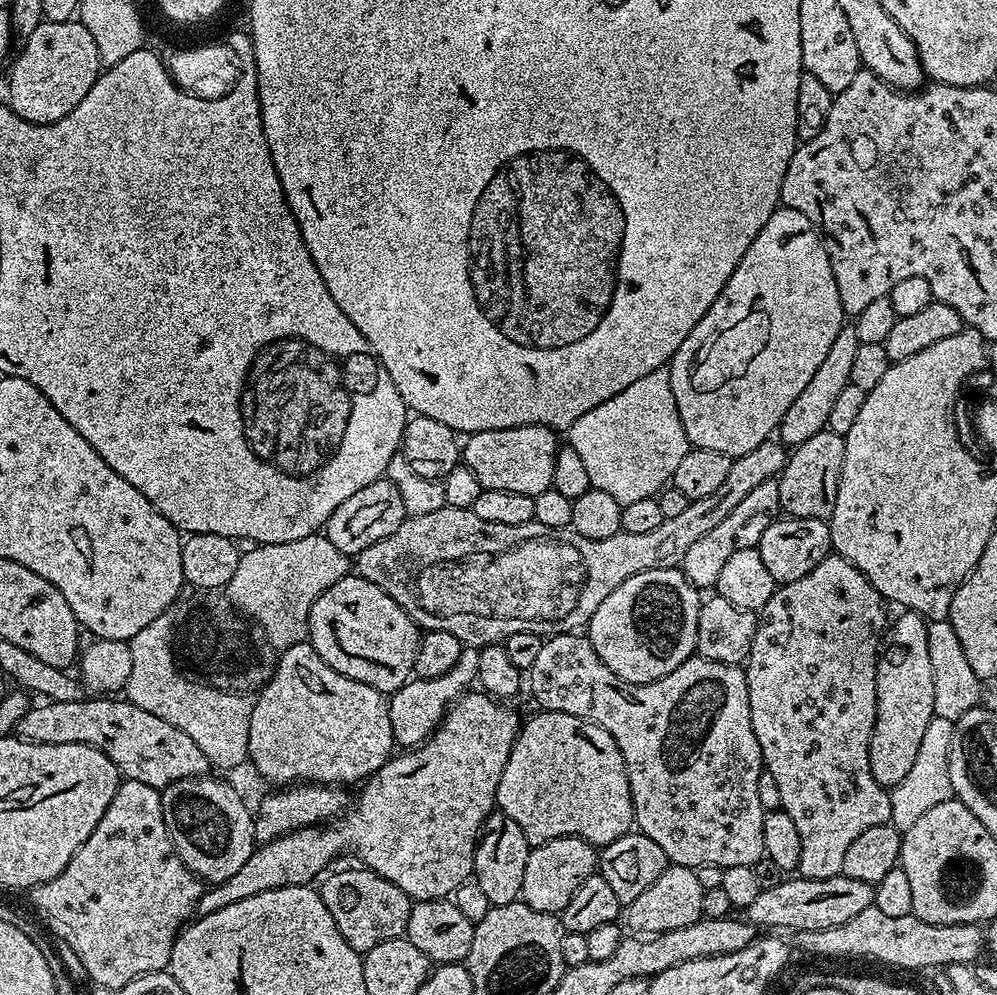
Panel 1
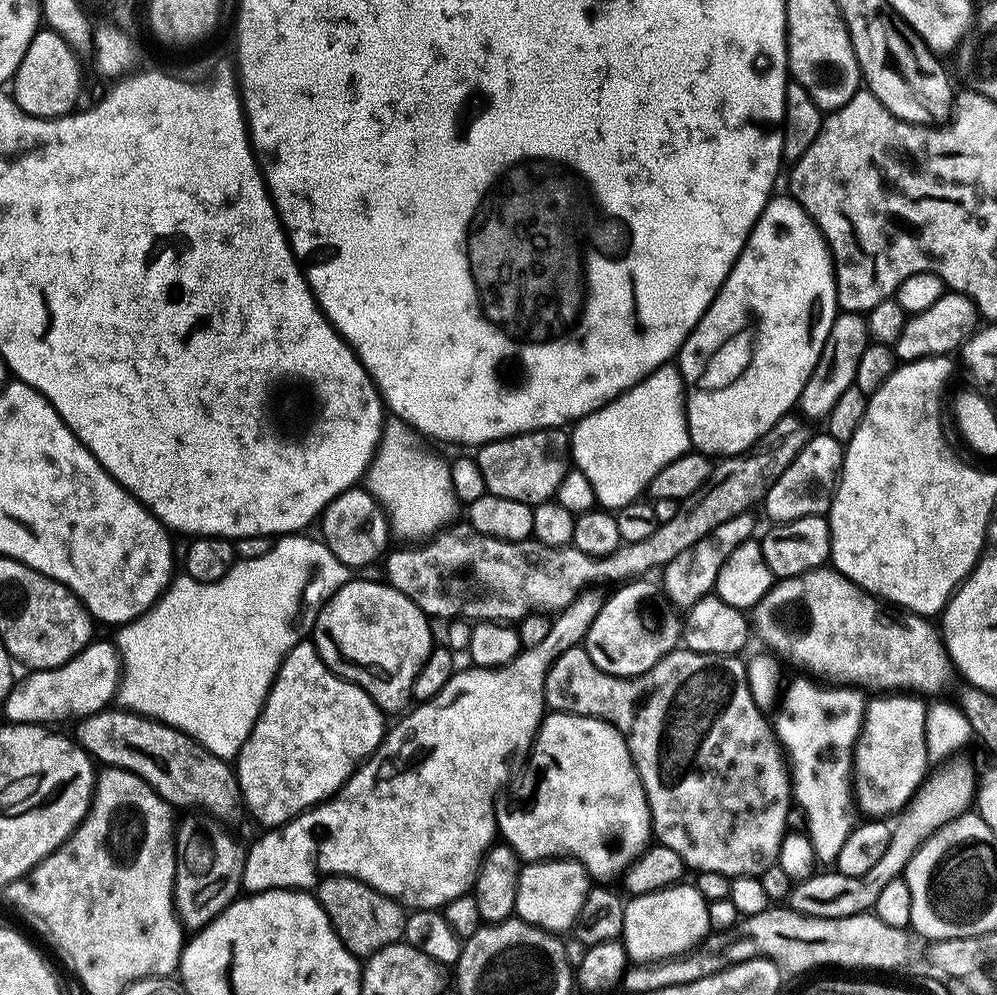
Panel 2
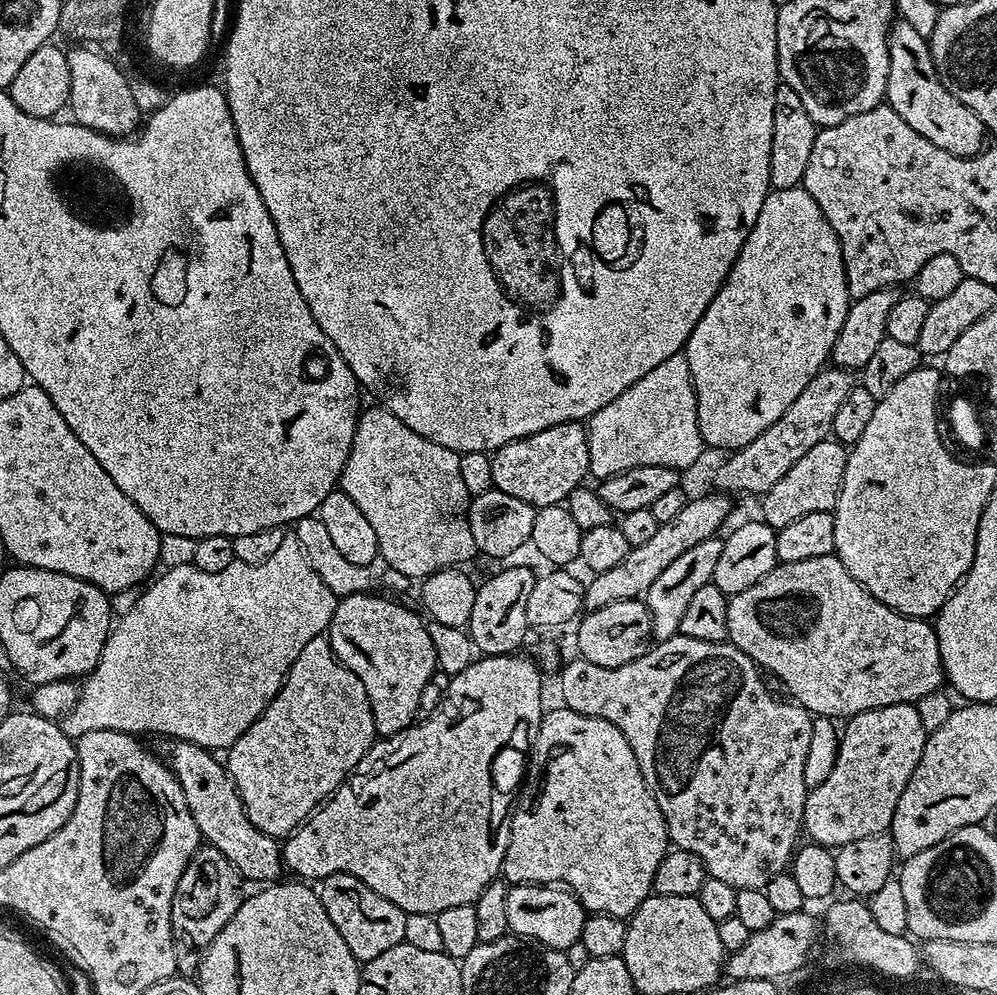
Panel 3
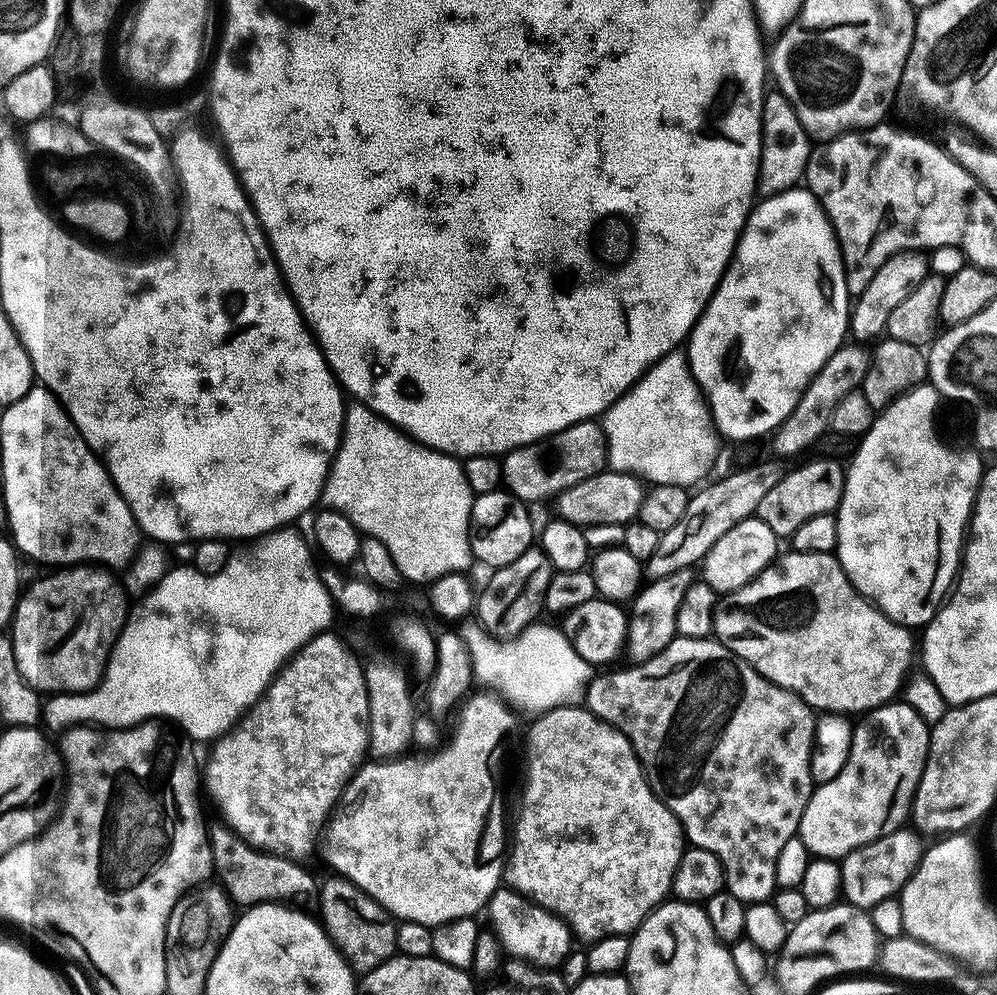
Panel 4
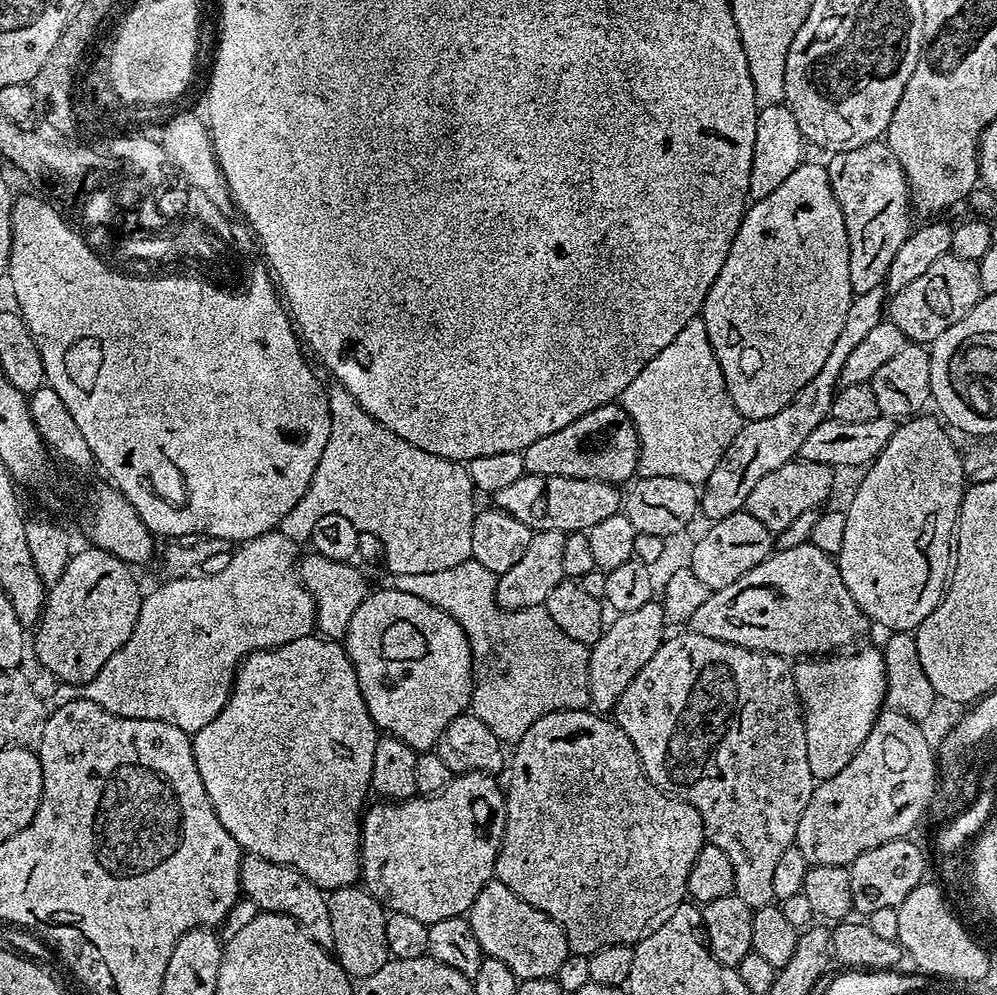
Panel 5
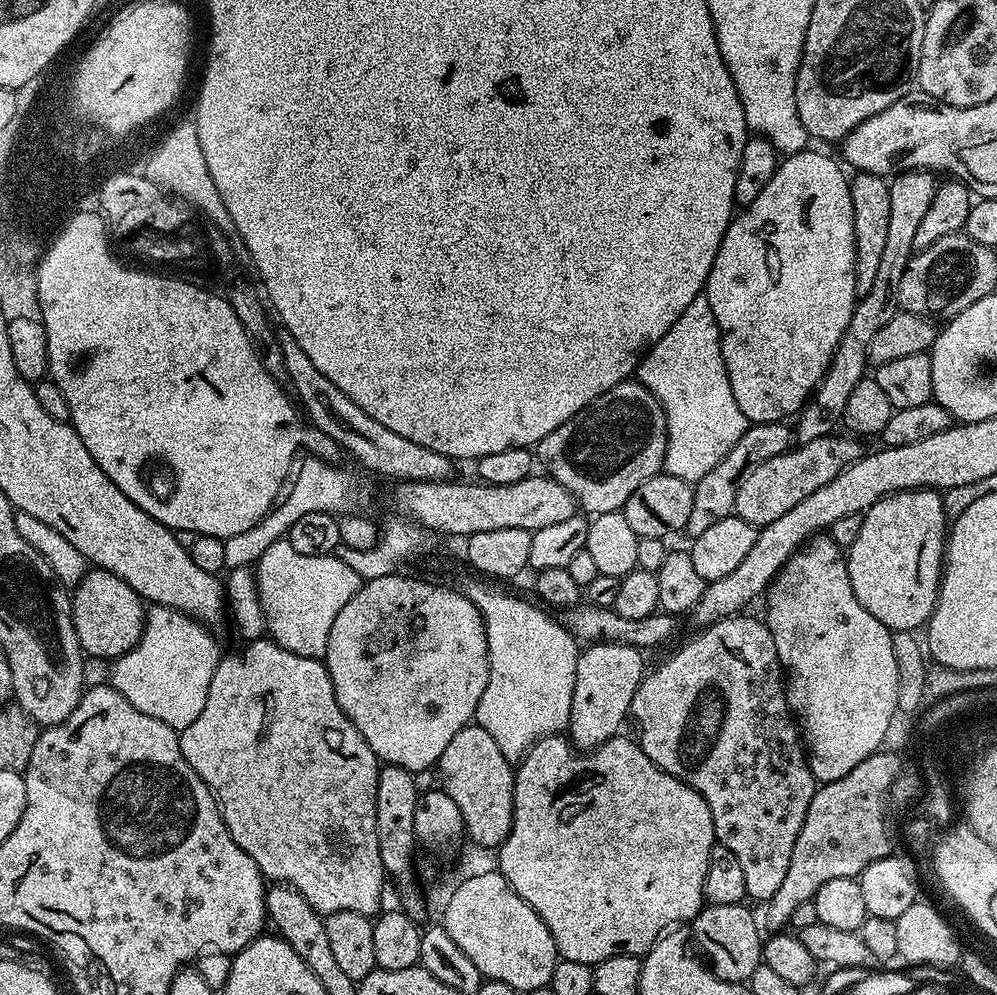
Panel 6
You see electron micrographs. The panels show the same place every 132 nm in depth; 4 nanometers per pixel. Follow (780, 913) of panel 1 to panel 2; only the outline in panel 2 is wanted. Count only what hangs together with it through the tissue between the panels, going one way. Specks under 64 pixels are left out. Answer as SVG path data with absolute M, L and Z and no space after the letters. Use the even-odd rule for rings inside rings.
M950 758L937 765L925 777L924 783L907 806L900 810L892 824L886 854L878 858L878 863L873 869L862 876L848 876L835 870L824 870L801 880L792 889L791 907L804 916L818 918L850 918L871 913L876 907L878 895L883 887L903 875L910 858L921 845L941 826L948 824L954 817L963 815L971 807L976 793L976 775L974 776L973 768L966 761L956 759Z

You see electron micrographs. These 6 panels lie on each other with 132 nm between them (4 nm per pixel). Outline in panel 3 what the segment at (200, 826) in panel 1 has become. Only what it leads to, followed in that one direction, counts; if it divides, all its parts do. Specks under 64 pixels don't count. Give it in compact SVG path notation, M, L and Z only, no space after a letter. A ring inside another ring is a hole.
M211 846L197 848L195 856L178 882L172 903L174 962L179 975L192 978L199 973L204 951L214 942L214 938L218 938L220 931L240 909L240 884L242 885L242 877L222 853Z

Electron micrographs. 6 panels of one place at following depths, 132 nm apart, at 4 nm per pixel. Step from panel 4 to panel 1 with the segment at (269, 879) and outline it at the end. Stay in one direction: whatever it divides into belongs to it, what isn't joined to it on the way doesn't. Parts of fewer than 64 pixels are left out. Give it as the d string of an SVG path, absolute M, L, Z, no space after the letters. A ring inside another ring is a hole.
M81 698L70 702L40 702L40 705L29 707L27 714L18 722L15 735L21 740L29 740L35 744L85 744L91 748L102 750L110 762L120 771L124 780L146 782L146 786L163 790L173 780L194 780L209 771L210 765L206 754L198 750L198 742L190 738L178 726L134 706L127 698Z

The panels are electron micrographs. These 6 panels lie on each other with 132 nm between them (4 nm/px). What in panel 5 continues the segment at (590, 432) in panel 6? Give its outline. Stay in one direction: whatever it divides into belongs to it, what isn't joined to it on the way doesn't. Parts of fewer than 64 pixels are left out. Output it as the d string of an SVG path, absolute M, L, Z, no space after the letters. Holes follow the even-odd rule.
M612 406L595 408L578 418L570 426L558 430L554 434L546 434L546 438L538 438L524 453L524 470L530 476L573 476L587 480L606 480L610 484L619 485L633 479L637 471L638 452L635 447L624 448L630 444L630 433L633 431L627 416L617 412ZM596 432L596 440L592 437ZM621 480L621 481L620 481Z

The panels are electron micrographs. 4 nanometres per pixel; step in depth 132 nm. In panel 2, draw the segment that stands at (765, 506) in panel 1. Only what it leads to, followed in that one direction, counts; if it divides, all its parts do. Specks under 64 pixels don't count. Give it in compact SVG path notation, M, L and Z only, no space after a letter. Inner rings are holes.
M751 511L743 512L741 516L734 517L730 522L722 522L722 526L714 526L706 538L694 542L690 550L682 550L678 558L674 558L662 569L662 591L677 609L687 610L698 602L698 598L709 595L715 589L718 570L722 570L722 562L730 558L730 554L742 542L753 539Z

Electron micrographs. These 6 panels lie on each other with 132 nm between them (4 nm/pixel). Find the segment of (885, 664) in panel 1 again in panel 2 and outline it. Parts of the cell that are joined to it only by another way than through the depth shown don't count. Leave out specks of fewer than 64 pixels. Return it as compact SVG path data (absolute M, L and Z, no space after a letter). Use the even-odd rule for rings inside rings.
M880 694L865 703L860 736L856 739L856 747L852 750L850 775L855 807L860 807L865 812L863 814L865 817L888 818L899 813L907 806L909 800L924 783L925 777L928 776L930 757L926 750L925 707L925 701L912 694Z

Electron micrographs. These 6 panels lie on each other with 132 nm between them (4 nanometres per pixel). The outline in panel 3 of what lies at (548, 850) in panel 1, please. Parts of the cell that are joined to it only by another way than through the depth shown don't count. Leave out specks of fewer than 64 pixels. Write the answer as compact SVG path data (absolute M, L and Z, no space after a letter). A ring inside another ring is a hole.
M542 884L511 885L506 898L506 916L509 918L508 931L511 935L557 950L567 950L580 943L586 919L584 908L575 892L563 886Z

